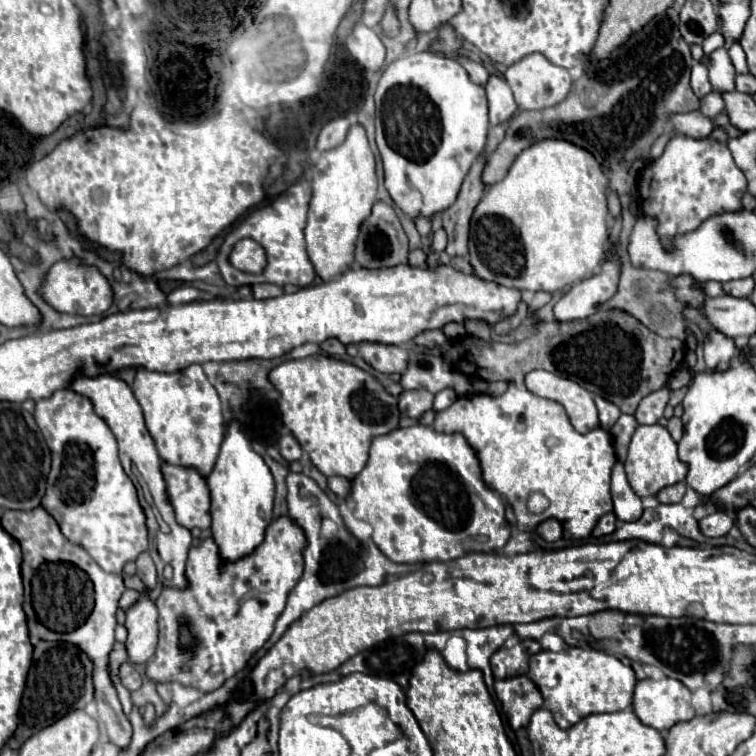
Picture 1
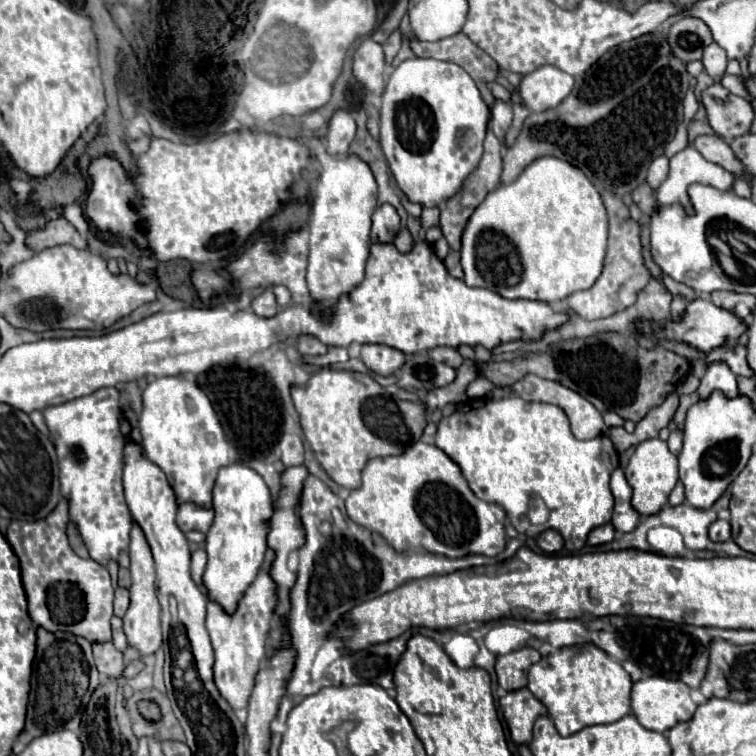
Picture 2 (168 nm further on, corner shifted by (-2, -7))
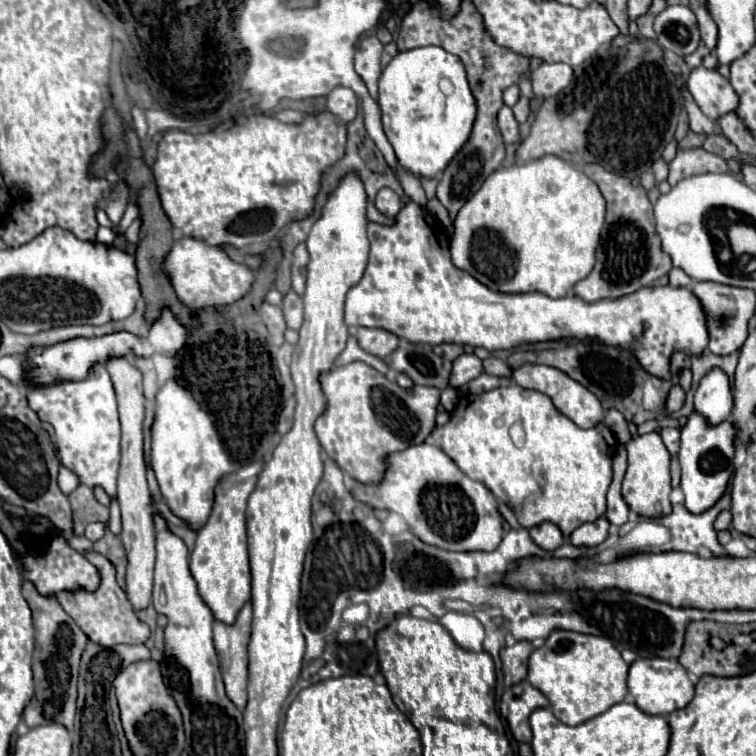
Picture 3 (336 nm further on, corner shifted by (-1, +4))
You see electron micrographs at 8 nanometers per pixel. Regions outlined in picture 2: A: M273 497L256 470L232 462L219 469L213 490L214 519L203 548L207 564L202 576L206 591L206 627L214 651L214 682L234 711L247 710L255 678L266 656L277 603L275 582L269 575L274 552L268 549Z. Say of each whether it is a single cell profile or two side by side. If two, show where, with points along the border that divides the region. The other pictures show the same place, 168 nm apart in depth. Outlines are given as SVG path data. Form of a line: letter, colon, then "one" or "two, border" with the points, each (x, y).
A: two, border (268, 549), (254, 579), (246, 588), (233, 613), (227, 613), (215, 601), (208, 601)

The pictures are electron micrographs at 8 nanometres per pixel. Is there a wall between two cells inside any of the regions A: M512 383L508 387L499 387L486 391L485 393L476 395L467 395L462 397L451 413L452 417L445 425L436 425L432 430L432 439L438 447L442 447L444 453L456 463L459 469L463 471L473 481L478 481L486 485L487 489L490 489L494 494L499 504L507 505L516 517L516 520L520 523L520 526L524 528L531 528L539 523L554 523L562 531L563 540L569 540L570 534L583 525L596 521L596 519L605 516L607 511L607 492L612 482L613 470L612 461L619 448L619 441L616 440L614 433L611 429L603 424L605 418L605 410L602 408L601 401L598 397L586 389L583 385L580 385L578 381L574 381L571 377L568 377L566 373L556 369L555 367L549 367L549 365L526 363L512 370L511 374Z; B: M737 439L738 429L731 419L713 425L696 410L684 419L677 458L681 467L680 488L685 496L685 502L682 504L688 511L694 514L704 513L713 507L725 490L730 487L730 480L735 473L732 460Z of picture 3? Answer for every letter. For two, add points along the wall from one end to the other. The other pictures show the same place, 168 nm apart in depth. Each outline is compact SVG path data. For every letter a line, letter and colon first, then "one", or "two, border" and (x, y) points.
A: two, border (512, 383), (543, 392), (561, 412), (581, 428), (589, 428), (602, 422)
B: one

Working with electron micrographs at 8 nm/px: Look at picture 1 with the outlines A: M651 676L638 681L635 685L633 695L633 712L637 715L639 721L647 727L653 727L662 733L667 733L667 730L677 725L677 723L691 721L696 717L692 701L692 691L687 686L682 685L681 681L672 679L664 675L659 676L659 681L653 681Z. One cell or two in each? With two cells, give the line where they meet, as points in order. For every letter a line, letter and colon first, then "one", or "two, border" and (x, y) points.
A: one

